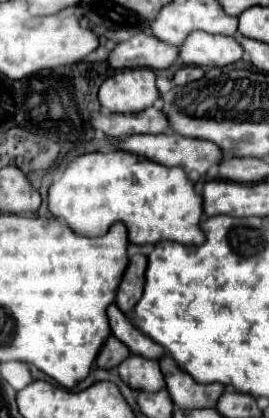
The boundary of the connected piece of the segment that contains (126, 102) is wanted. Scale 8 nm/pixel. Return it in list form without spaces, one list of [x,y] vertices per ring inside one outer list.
[[[125,69],[103,81],[99,103],[111,113],[129,113],[151,107],[159,97],[153,69]]]

